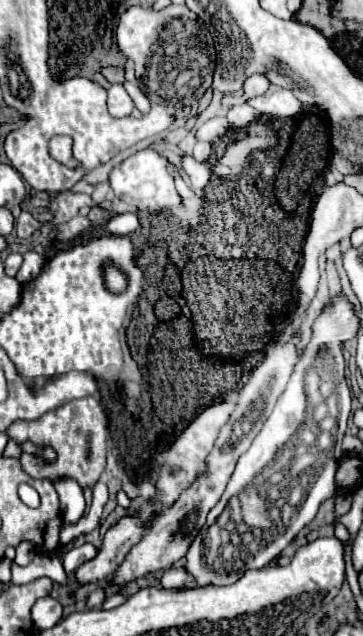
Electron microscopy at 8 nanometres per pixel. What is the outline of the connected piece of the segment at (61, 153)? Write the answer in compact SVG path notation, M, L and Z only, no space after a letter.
M57 135L49 141L49 153L55 161L59 161L71 169L76 169L80 165L72 154L72 139L65 135Z

